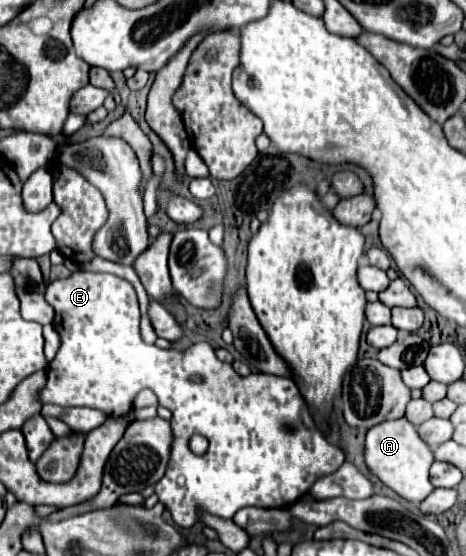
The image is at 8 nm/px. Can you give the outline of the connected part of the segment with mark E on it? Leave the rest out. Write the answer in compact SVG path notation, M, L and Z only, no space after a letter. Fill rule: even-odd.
M74 272L72 276L68 278L62 278L62 280L54 280L48 284L46 288L46 298L48 302L52 304L52 308L56 310L56 318L54 318L54 330L60 334L60 340L62 340L62 346L54 358L54 364L50 362L48 370L46 370L46 384L40 388L38 396L40 396L40 402L42 404L56 404L56 406L90 406L90 408L96 408L96 410L102 410L108 418L122 418L122 416L128 416L134 408L134 398L136 394L142 390L142 388L150 388L156 396L158 396L158 402L160 406L168 408L172 412L172 432L174 432L174 444L172 444L172 456L170 456L170 464L168 464L168 470L166 474L162 476L160 482L156 482L154 490L160 498L160 502L170 510L176 526L180 528L192 528L194 524L200 522L200 514L208 512L212 516L218 516L222 520L232 520L232 516L244 508L244 506L260 506L260 508L288 508L292 506L296 500L300 500L308 490L310 490L310 484L314 484L314 480L318 476L324 476L324 474L330 474L334 472L338 466L342 466L344 462L344 452L336 446L332 446L328 440L326 440L326 434L324 430L314 422L314 418L310 416L310 410L296 386L296 382L292 378L282 378L282 376L272 376L272 374L248 374L248 376L240 376L232 364L228 362L222 362L216 358L216 352L214 348L208 344L208 342L196 342L192 344L190 348L186 348L184 352L180 350L162 350L158 346L150 346L142 340L140 336L140 308L138 308L138 298L136 298L136 292L132 288L130 282L114 276L114 274L96 274L96 272ZM194 376L198 376L200 380L196 382ZM194 434L202 434L208 438L210 446L208 446L208 452L202 454L202 456L196 456L194 452L190 452L188 448L188 440L190 436Z

